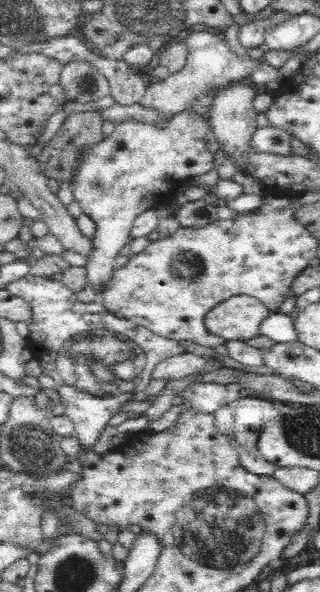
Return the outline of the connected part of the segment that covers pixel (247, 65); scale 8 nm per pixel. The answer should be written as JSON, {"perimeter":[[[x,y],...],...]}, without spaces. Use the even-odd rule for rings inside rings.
{"perimeter":[[[196,27],[188,31],[183,38],[188,48],[188,58],[180,72],[147,87],[140,102],[141,106],[158,112],[163,118],[171,120],[174,115],[189,108],[196,101],[198,94],[212,88],[213,85],[226,84],[232,81],[247,81],[252,70],[265,61],[265,58],[252,59],[248,56],[237,56],[224,40],[220,32]]]}

